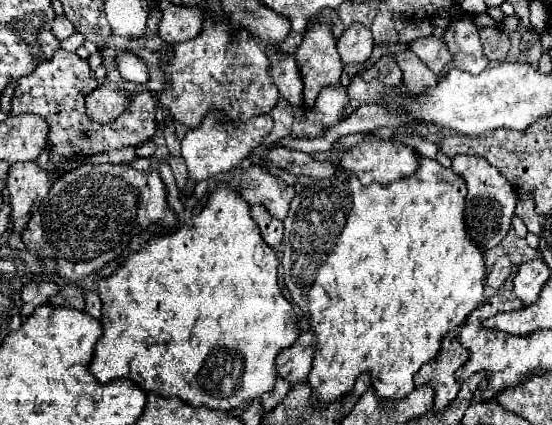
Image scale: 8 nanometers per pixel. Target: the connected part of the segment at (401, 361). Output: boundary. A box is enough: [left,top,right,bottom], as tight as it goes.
[281,156,485,402]

